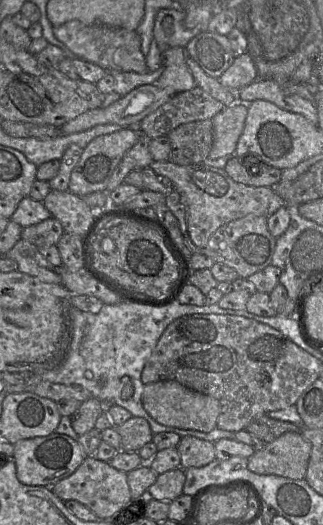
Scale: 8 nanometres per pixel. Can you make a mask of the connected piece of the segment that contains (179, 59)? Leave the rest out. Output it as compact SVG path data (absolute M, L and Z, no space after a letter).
M170 47L164 52L164 71L154 85L161 89L171 88L175 93L188 91L197 86L188 68L189 55L183 47Z

